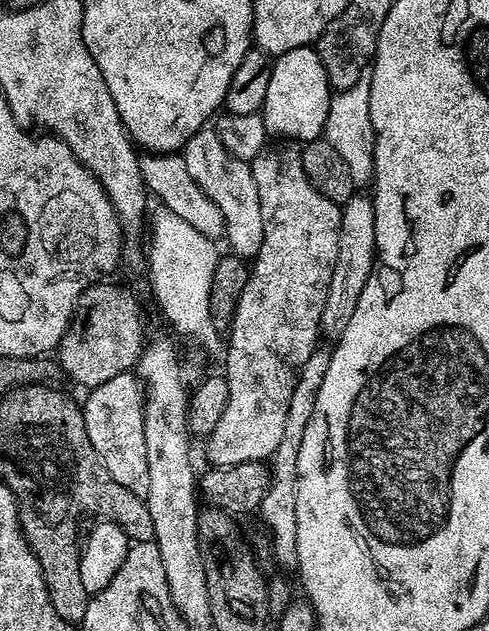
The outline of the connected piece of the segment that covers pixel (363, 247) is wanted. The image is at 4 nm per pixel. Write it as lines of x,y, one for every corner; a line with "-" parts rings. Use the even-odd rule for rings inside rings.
356,196
342,203
341,228
339,229
339,247
337,248
337,264
333,268
333,276
329,284
329,292
322,309
320,329
331,338
338,338
349,324
357,303
361,300
361,292
369,280
371,270
376,264
375,257
375,204
370,197

